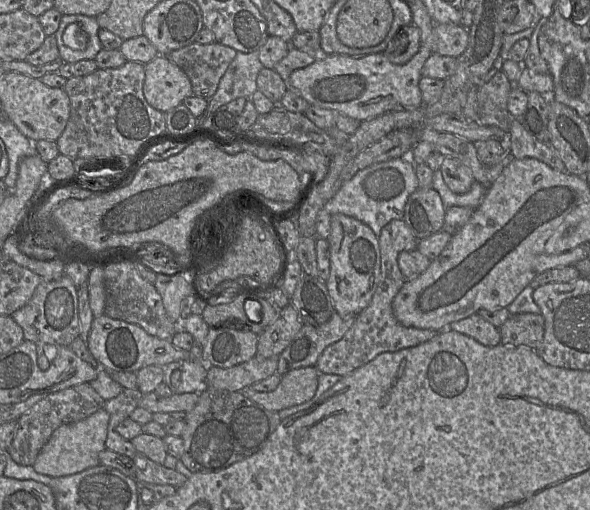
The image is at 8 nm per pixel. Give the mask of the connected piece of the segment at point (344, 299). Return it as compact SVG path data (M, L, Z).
M333 214L331 215L331 233L327 240L330 246L330 276L325 284L334 310L343 318L355 318L370 304L379 283L381 256L378 238L373 230L362 221L344 214Z

